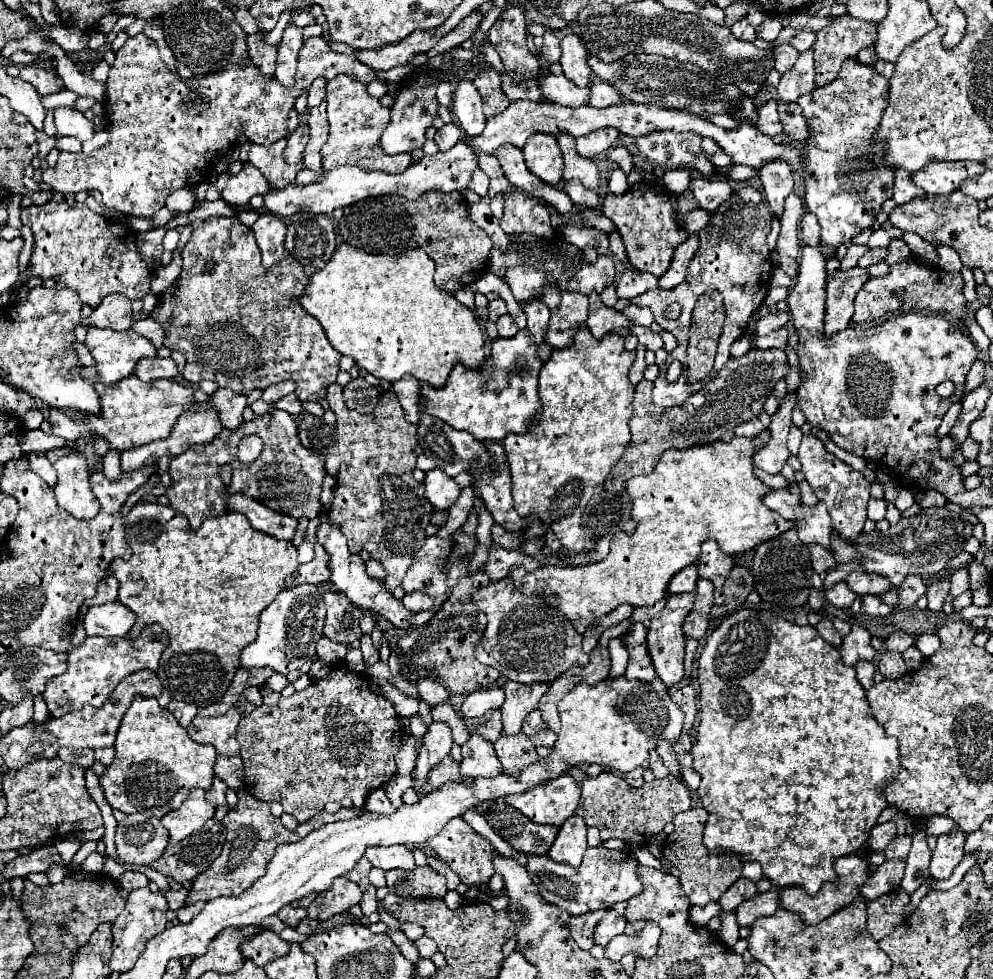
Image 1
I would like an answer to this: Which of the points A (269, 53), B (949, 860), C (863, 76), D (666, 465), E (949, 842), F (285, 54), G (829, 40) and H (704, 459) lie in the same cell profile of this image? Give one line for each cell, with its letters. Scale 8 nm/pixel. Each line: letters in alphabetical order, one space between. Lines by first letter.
A
B E
C
D H
F
G

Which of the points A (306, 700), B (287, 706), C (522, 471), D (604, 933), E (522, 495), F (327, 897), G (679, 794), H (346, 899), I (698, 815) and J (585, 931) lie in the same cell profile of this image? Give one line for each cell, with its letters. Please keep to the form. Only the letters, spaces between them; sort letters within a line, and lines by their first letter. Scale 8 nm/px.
A B
C E
D
F H
G
I
J

